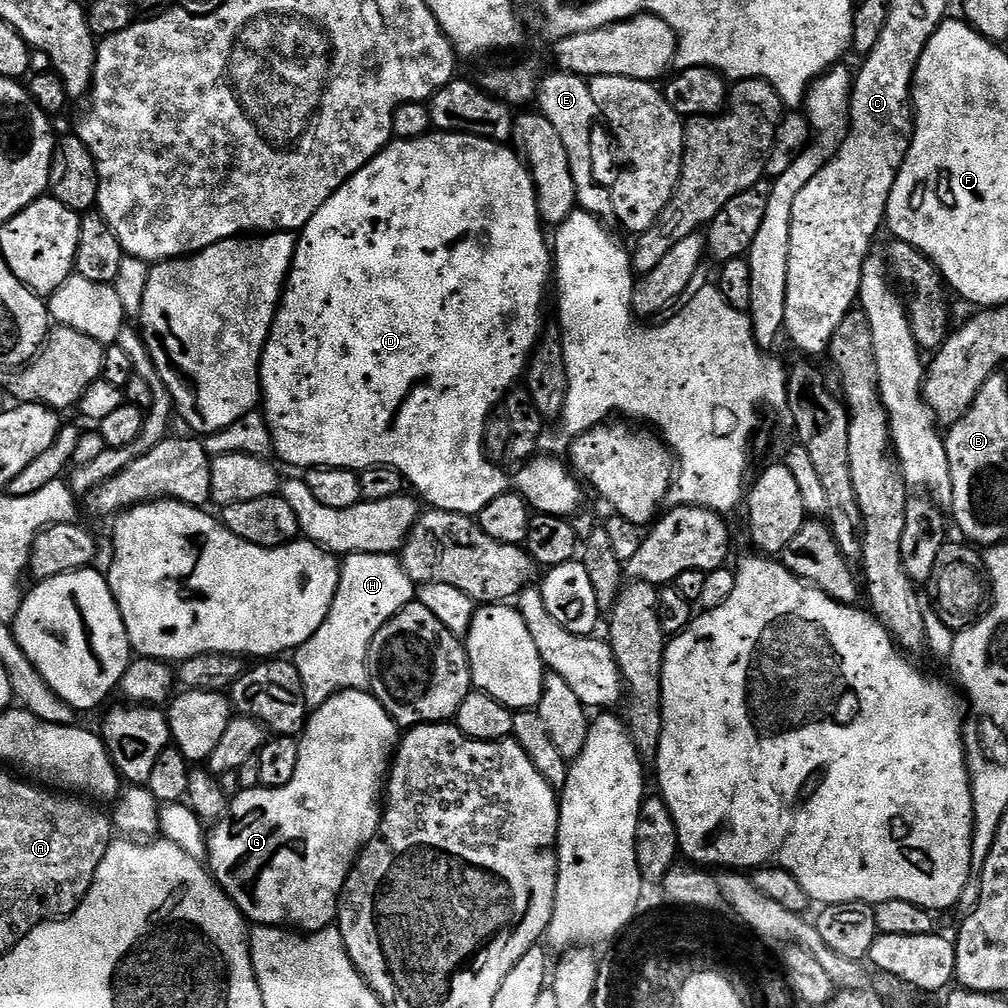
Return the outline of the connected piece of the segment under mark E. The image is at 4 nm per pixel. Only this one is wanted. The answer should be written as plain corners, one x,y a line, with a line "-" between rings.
552,70
544,81
539,81
534,100
546,122
553,124
558,138
562,138
562,146
566,146
566,158
570,158
570,172
574,174
577,205
598,217
611,217
614,210
612,189
596,177
596,160
592,157
592,127
596,120
598,124
600,111
590,94
588,80
572,72

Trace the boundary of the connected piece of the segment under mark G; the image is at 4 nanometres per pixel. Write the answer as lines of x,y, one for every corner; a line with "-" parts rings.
371,691
339,692
334,698
327,700
323,706
315,709
309,715
308,723
299,737
298,770
294,779
287,786
281,788
244,788
230,800
228,816
211,829
208,836
208,855
206,864
215,881
224,889
224,893
231,898
236,907
244,913
245,917
256,926
287,926
292,930
299,930
304,934
321,932
337,919
338,901
340,892
344,888
346,878
356,866
356,859
360,857
364,846
369,844
380,829
382,815
382,793
386,788
386,777
390,771
390,758
395,757
397,747
402,735
401,729
395,720
388,715
388,711
376,701

